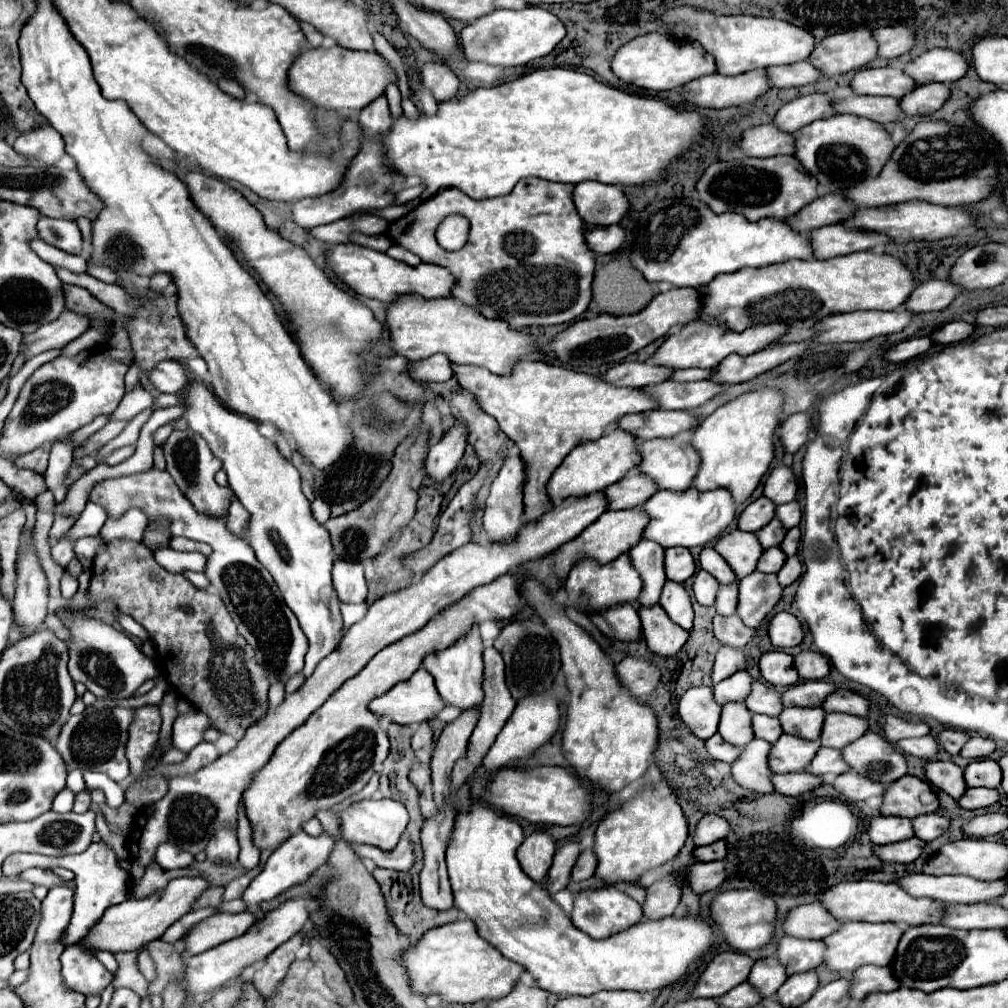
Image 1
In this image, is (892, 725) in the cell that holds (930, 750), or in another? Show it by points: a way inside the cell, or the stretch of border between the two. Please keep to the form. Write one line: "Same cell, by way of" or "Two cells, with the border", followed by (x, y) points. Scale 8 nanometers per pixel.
Two cells, with the border (896, 745), (897, 742), (900, 742), (905, 738), (918, 738), (921, 736), (930, 735), (932, 733)

